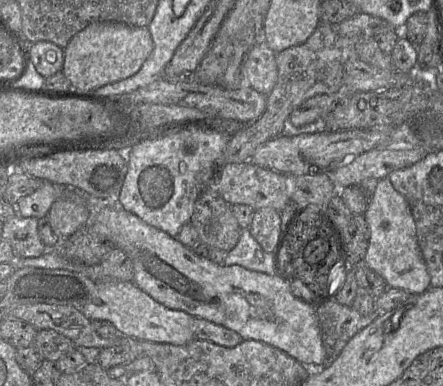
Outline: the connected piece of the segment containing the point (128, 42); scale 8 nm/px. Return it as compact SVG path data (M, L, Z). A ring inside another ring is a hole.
M99 21L90 23L75 34L63 49L62 72L78 92L92 93L97 88L136 74L153 50L153 40L147 26Z

